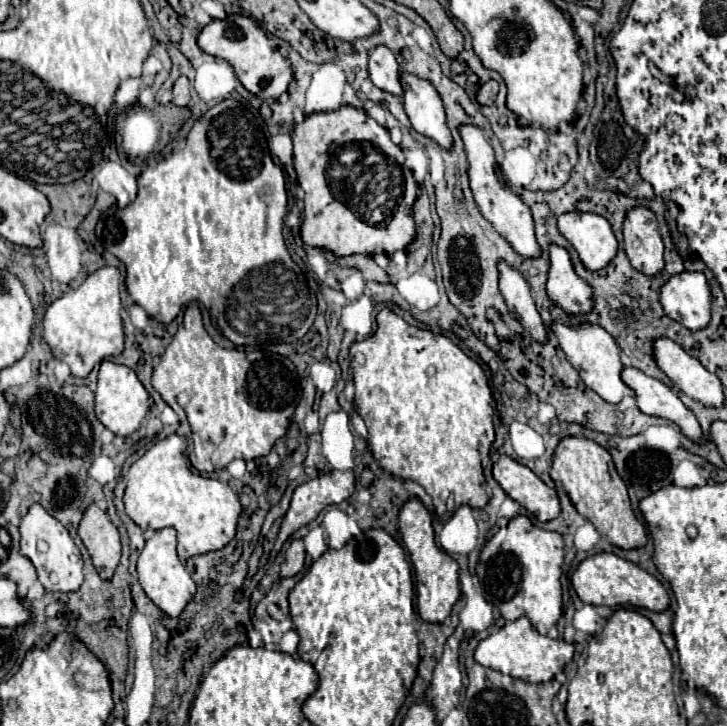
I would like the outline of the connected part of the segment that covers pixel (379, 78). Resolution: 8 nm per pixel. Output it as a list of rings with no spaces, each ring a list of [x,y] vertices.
[[[374,46],[368,52],[368,72],[374,86],[380,90],[386,90],[394,96],[402,96],[400,86],[400,66],[394,58],[394,54],[386,46]]]

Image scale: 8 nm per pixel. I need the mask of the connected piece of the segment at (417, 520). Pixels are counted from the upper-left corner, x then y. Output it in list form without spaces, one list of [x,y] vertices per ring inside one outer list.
[[[410,498],[400,508],[398,530],[400,530],[400,536],[402,536],[408,552],[410,552],[410,560],[412,560],[412,566],[414,566],[418,614],[426,622],[442,622],[450,614],[454,602],[460,598],[458,564],[456,564],[454,558],[450,558],[446,552],[442,552],[436,546],[430,512],[424,508],[424,504],[418,498]]]

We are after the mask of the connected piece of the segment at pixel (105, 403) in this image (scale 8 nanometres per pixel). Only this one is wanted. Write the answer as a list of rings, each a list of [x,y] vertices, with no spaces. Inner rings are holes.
[[[104,360],[98,372],[98,388],[96,388],[96,416],[98,420],[112,430],[116,436],[130,436],[134,430],[138,430],[140,422],[150,410],[150,394],[138,380],[136,372],[128,366],[114,364],[110,360]]]

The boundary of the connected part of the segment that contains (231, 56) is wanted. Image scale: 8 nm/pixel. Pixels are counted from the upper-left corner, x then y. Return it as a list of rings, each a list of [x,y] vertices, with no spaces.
[[[232,14],[226,20],[212,20],[210,24],[206,24],[206,28],[200,30],[198,46],[206,54],[212,54],[216,58],[226,60],[234,68],[242,86],[250,94],[258,96],[260,100],[266,100],[266,98],[276,100],[290,86],[290,80],[292,80],[290,62],[276,48],[270,46],[264,30],[258,28],[258,24],[250,16]]]

